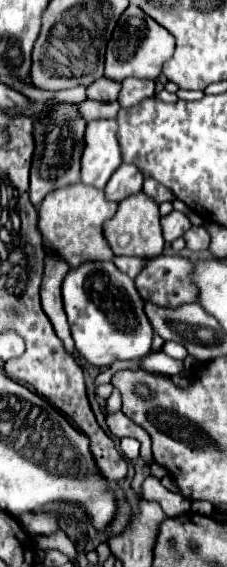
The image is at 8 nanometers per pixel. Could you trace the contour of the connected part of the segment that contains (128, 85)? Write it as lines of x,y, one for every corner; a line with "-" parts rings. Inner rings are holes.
126,78
122,80
120,90
120,104
122,108
132,108
134,104
140,104
142,100
154,96
154,82
152,80
140,80
140,78

